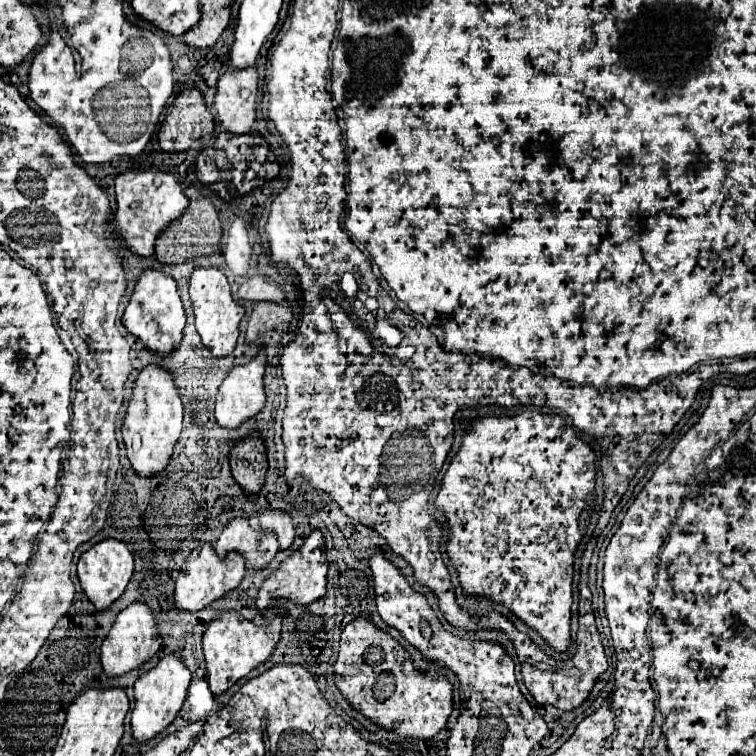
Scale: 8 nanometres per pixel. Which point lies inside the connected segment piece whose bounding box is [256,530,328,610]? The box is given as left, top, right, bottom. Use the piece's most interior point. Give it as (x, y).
(301, 579)

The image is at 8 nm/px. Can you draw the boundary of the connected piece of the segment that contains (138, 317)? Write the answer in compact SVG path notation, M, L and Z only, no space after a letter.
M158 270L142 272L142 276L136 282L134 294L126 306L122 324L132 336L142 340L150 352L168 356L172 350L176 350L184 336L184 324L186 324L186 314L182 308L182 300L178 296L176 282Z

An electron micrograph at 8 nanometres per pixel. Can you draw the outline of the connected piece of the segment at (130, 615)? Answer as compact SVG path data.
M130 604L126 610L122 610L116 618L116 622L110 628L110 634L102 642L100 652L100 664L108 678L124 676L136 668L140 668L144 662L148 662L162 646L162 638L158 634L154 614L146 604Z

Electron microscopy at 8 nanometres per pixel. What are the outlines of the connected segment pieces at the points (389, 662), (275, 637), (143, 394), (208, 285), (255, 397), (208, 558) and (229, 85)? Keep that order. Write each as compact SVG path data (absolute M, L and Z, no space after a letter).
M356 618L342 630L334 674L336 688L354 710L402 738L430 740L446 726L452 712L452 684L414 670L408 652L366 618Z
M220 612L220 618L210 622L204 632L204 656L208 668L208 684L212 694L224 694L230 686L234 686L240 678L248 676L254 668L264 664L272 650L276 648L282 632L282 620L276 618L266 628L258 628L256 624L242 620L236 612Z
M146 366L140 372L138 380L134 382L132 400L128 404L122 428L126 456L130 460L132 470L138 476L152 478L168 466L170 456L174 452L174 444L178 442L182 432L182 414L184 410L176 386L172 382L172 374L168 374L164 368L158 366Z
M196 268L190 278L190 300L196 316L196 330L202 338L202 344L212 352L214 358L230 356L236 348L238 326L244 318L244 308L234 302L230 294L230 284L220 268Z
M260 350L260 354L244 366L236 366L230 370L230 374L226 376L226 380L222 382L218 396L216 396L216 422L222 428L234 430L240 424L244 424L246 420L254 418L266 404L266 394L264 394L264 366L266 366L266 356L262 354L264 350Z
M200 544L186 560L184 568L178 574L176 580L176 590L174 590L174 606L178 610L186 610L186 612L198 612L208 608L214 600L224 598L230 590L238 588L240 580L244 578L244 560L240 558L240 554L228 554L226 560L220 560L214 552L214 548L210 544Z
M256 68L226 72L218 80L214 106L222 130L230 134L250 134L256 120L256 84Z

